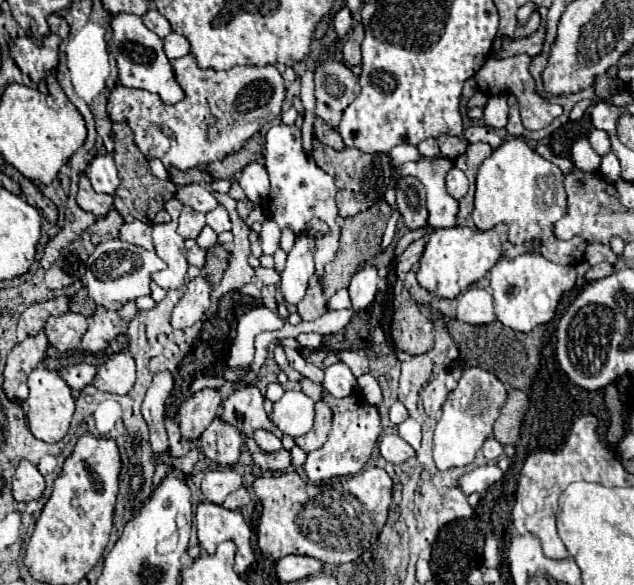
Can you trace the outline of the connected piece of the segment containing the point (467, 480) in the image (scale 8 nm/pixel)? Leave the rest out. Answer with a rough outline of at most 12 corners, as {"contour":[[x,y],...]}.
{"contour":[[494,464],[478,466],[458,480],[458,488],[470,496],[484,492],[502,478]]}

